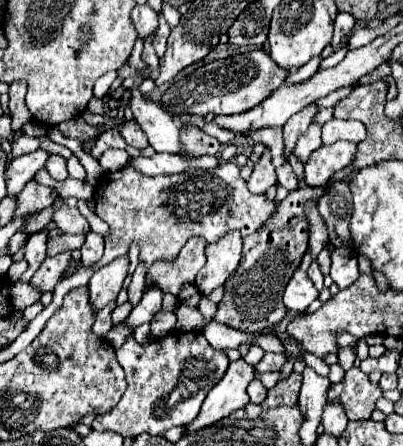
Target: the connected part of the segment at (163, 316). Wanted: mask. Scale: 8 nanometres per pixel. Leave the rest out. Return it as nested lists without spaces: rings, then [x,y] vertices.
[[[159,311],[151,319],[151,333],[153,333],[153,337],[165,335],[169,331],[175,331],[175,313],[171,313],[171,311]]]

